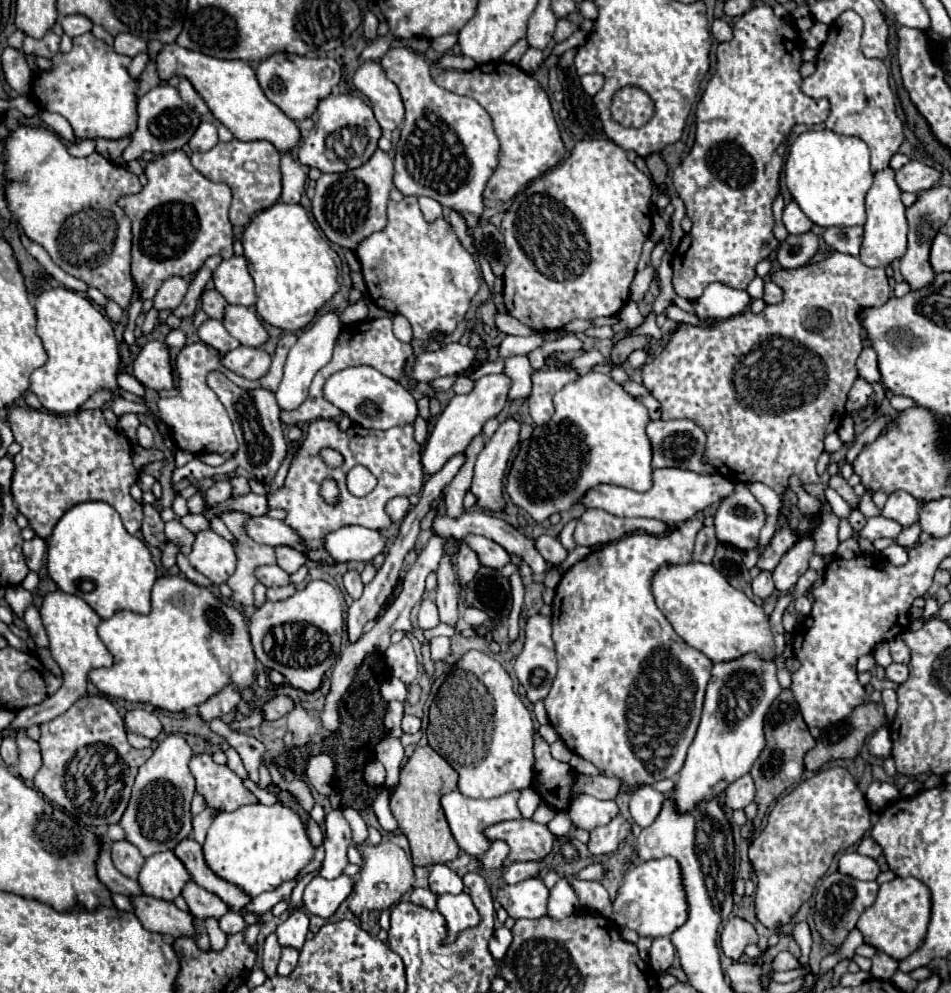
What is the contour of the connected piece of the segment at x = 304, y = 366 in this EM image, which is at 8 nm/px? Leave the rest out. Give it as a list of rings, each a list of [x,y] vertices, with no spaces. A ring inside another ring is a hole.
[[[330,309],[326,313],[322,313],[316,323],[308,325],[304,329],[304,333],[300,333],[296,345],[290,349],[286,365],[284,365],[284,379],[276,391],[276,401],[280,405],[280,409],[296,409],[308,395],[308,387],[314,379],[314,375],[332,359],[332,349],[336,343],[336,337],[342,329],[342,319],[340,313],[336,309]]]

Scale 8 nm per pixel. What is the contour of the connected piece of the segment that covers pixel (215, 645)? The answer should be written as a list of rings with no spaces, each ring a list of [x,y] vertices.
[[[180,575],[160,577],[156,581],[152,589],[152,611],[148,615],[120,611],[100,623],[98,635],[114,655],[114,665],[110,669],[102,667],[90,671],[90,681],[108,697],[120,697],[130,703],[152,705],[178,713],[198,707],[228,685],[236,685],[238,691],[250,689],[256,679],[256,655],[246,617],[236,607],[212,595],[208,587],[200,587]]]

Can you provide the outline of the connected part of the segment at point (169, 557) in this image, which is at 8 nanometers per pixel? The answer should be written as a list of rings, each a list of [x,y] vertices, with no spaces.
[[[166,543],[166,549],[162,551],[162,565],[158,567],[158,573],[160,575],[164,575],[164,573],[168,573],[168,569],[176,563],[176,553],[178,553],[180,549],[174,545],[174,543]]]

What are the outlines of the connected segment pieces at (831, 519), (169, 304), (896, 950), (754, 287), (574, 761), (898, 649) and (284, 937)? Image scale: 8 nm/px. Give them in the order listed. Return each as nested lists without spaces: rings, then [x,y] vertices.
[[[826,509],[822,515],[820,527],[816,527],[816,531],[814,531],[816,553],[820,553],[820,555],[834,555],[836,553],[838,523],[840,523],[840,517],[836,517],[830,509]]]
[[[170,277],[164,281],[160,291],[154,297],[154,309],[176,309],[188,291],[188,283],[182,277]]]
[[[896,877],[880,885],[874,905],[870,905],[858,919],[858,929],[864,935],[864,943],[876,947],[878,951],[888,953],[892,959],[900,961],[914,953],[928,931],[932,915],[932,893],[916,877]]]
[[[754,277],[752,281],[750,281],[750,285],[748,285],[748,295],[752,297],[752,299],[762,299],[764,297],[764,279],[762,277]]]
[[[573,755],[569,761],[569,764],[576,772],[591,775],[601,775],[600,771],[598,771],[598,769],[594,767],[592,763],[586,761],[579,755]]]
[[[900,637],[890,641],[890,653],[892,653],[894,663],[904,663],[904,665],[910,663],[910,651],[908,651],[906,643]]]
[[[302,907],[296,909],[296,911],[292,911],[290,917],[276,929],[276,937],[278,937],[280,945],[302,949],[302,945],[306,941],[308,925],[310,925],[308,913]]]

